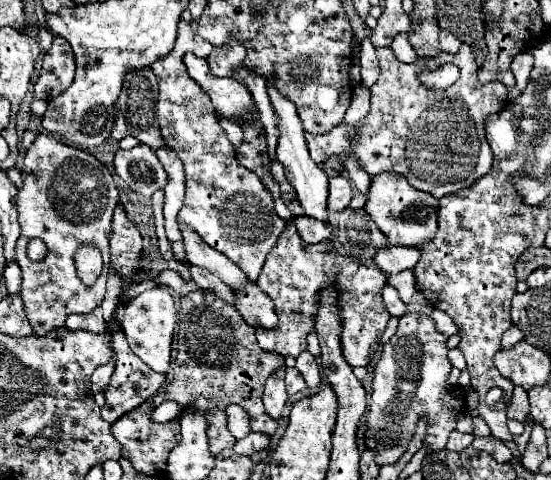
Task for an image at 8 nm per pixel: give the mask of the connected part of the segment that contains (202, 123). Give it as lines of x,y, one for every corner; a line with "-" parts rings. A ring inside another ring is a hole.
180,20
174,50
151,65
159,79
157,117
162,138
184,162
186,170
186,196
178,212
178,224
194,228
208,246
226,254
256,282
266,254
276,244
286,222
274,212
274,200
262,180
252,170
238,164
234,146
226,138
214,106
210,106
210,98
206,98
206,92
186,74
182,62
184,54
194,52
196,56
208,56
210,50
212,44
198,34
194,36
190,24

